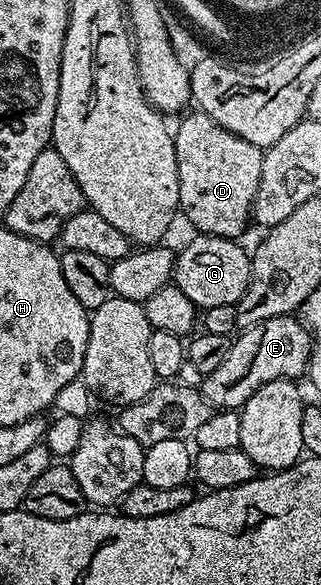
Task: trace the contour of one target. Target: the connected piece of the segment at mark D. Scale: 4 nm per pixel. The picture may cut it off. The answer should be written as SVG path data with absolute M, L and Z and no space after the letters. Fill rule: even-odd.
M204 111L184 114L179 128L174 128L179 178L179 211L201 235L216 235L238 240L239 234L252 222L251 207L261 181L264 148L249 145L241 137L229 133ZM187 115L187 116L186 116Z

